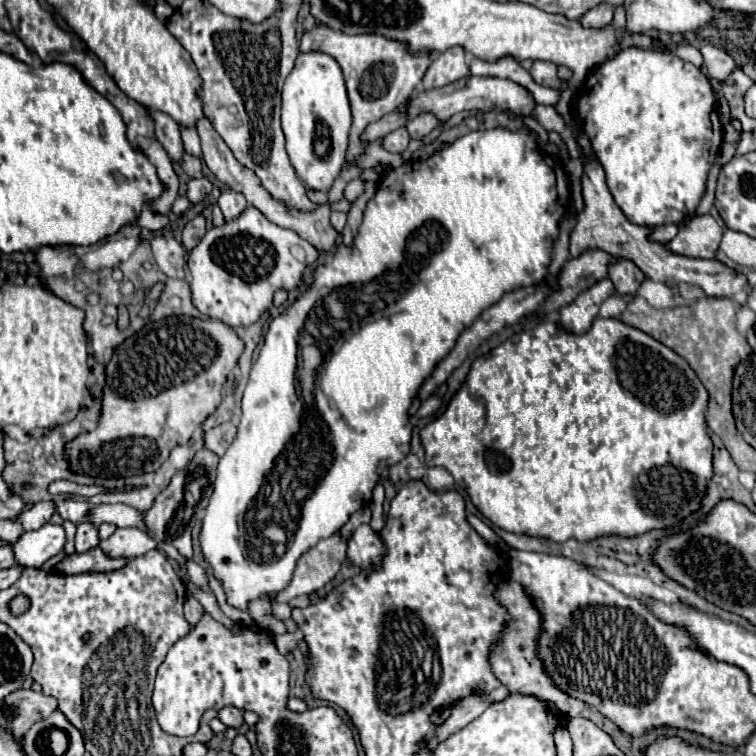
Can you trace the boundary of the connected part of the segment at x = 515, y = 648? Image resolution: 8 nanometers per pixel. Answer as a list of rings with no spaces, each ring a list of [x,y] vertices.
[[[498,586],[494,592],[494,598],[500,606],[504,606],[508,610],[508,616],[510,616],[504,624],[500,640],[496,644],[492,644],[492,648],[490,648],[488,660],[490,660],[494,676],[512,694],[534,696],[536,700],[550,704],[550,708],[560,712],[562,716],[568,716],[568,718],[578,716],[586,708],[586,704],[566,696],[564,692],[558,692],[558,688],[554,688],[554,684],[550,684],[550,680],[546,680],[546,674],[542,672],[542,664],[538,664],[538,656],[534,656],[534,636],[538,636],[538,624],[540,624],[538,610],[530,608],[530,600],[526,600],[526,594],[522,592],[520,586]]]

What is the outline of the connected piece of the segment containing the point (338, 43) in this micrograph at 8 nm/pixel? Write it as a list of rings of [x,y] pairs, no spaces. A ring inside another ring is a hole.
[[[321,24],[302,36],[300,52],[330,54],[344,72],[348,98],[352,106],[352,130],[350,130],[346,168],[354,166],[356,160],[366,150],[366,144],[360,138],[366,126],[394,112],[400,104],[404,104],[414,94],[416,86],[424,78],[426,68],[432,62],[430,56],[410,56],[402,48],[402,44],[394,44],[394,40],[386,40],[384,36],[346,36],[342,32],[334,32]]]

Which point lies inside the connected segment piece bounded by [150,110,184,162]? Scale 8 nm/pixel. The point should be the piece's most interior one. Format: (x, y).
(167, 132)

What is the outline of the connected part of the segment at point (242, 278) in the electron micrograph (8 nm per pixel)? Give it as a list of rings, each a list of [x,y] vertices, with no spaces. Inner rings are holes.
[[[248,206],[238,218],[210,228],[190,252],[192,302],[202,314],[230,324],[232,328],[254,324],[274,306],[272,298],[276,290],[292,292],[300,288],[304,268],[316,260],[318,250],[312,244],[306,244],[296,232],[266,220],[258,208]]]

